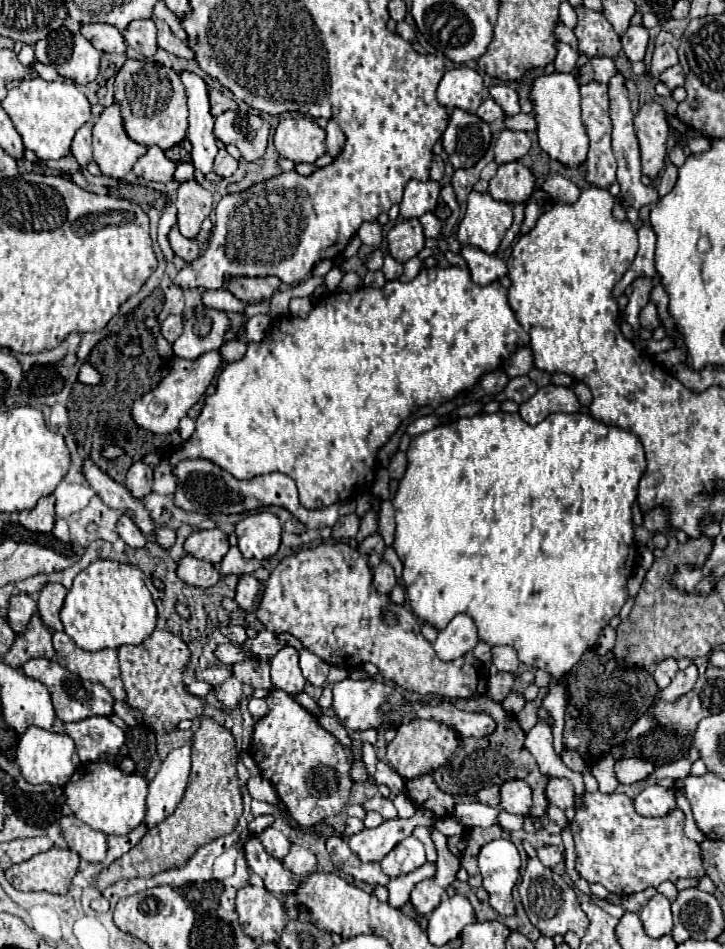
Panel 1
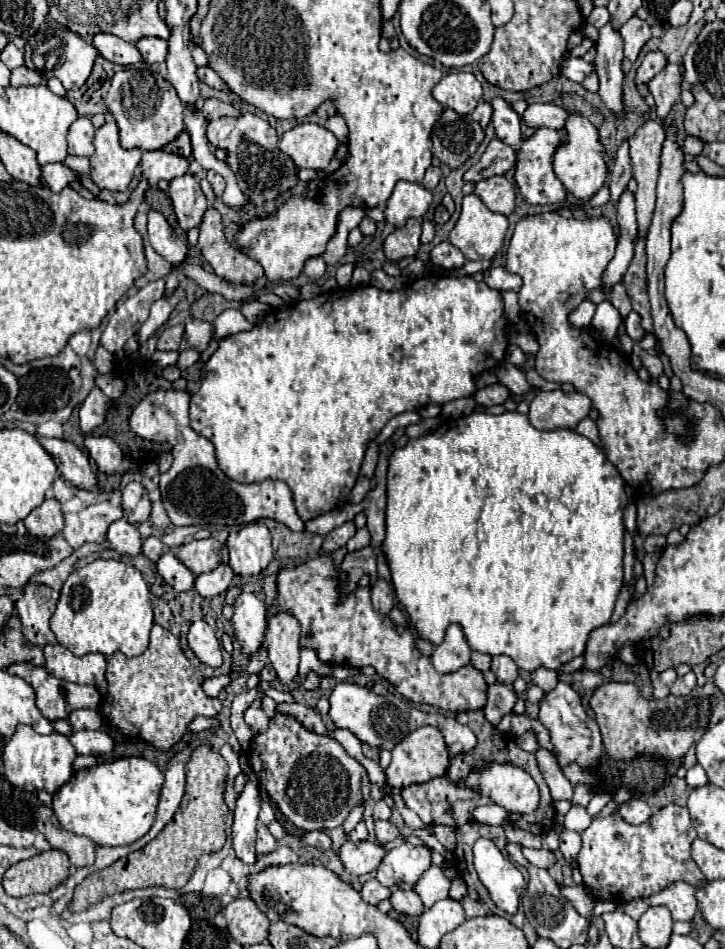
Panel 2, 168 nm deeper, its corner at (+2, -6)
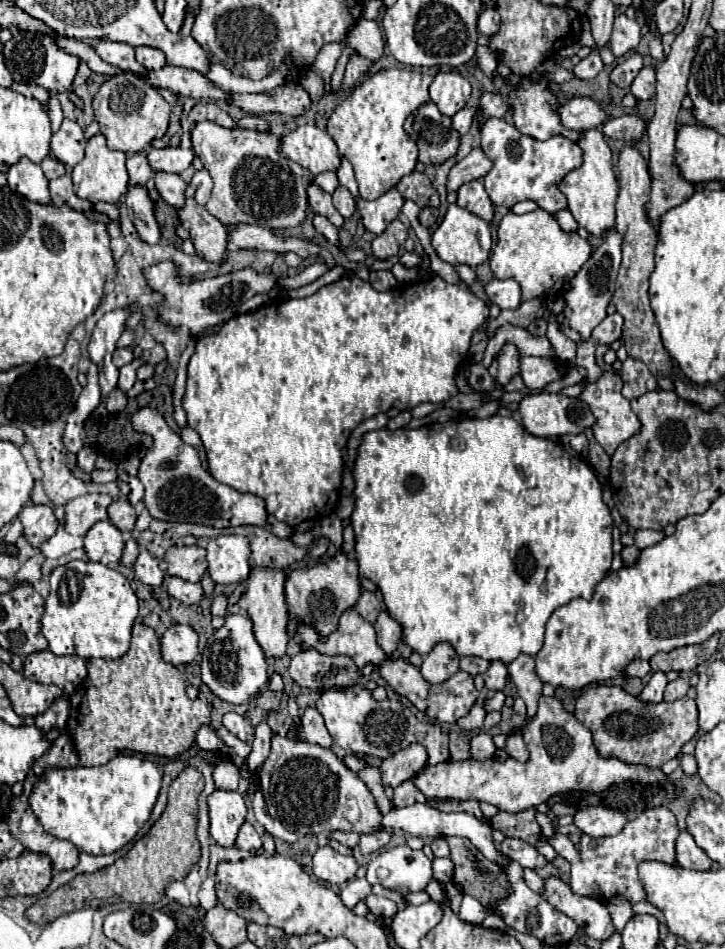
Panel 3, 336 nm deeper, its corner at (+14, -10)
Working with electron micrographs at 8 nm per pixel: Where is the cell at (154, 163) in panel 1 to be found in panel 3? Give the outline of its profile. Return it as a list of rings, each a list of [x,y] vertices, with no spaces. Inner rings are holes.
[[[151,147],[147,151],[147,159],[153,167],[153,173],[157,173],[157,171],[183,173],[193,163],[193,157],[195,157],[193,151],[183,149],[183,147],[165,147],[165,149]]]

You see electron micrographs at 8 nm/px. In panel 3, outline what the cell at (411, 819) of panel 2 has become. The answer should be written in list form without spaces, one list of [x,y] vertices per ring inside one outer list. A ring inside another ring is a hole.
[[[307,709],[301,717],[303,723],[303,731],[301,731],[301,739],[307,743],[315,743],[321,747],[329,747],[333,743],[333,739],[329,737],[329,731],[325,729],[325,721],[321,717],[321,713],[317,709]]]

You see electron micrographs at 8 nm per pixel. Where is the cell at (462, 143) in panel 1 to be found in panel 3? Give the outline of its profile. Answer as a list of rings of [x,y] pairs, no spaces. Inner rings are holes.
[[[431,101],[421,105],[413,117],[405,121],[405,133],[419,147],[419,161],[441,165],[445,159],[453,157],[459,147],[459,133],[451,131],[451,119],[441,115],[437,105]]]

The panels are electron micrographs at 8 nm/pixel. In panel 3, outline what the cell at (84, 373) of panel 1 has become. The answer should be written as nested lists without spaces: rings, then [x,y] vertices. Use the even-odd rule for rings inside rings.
[[[117,387],[117,389],[109,395],[107,409],[109,409],[109,413],[117,413],[117,411],[123,411],[125,405],[127,405],[127,395]]]

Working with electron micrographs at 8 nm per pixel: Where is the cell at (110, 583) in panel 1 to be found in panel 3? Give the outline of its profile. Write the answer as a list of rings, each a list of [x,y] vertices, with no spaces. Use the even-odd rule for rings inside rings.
[[[75,559],[51,573],[51,589],[41,617],[41,633],[49,641],[49,651],[55,655],[119,659],[129,649],[135,617],[137,595],[119,571],[101,563]]]

